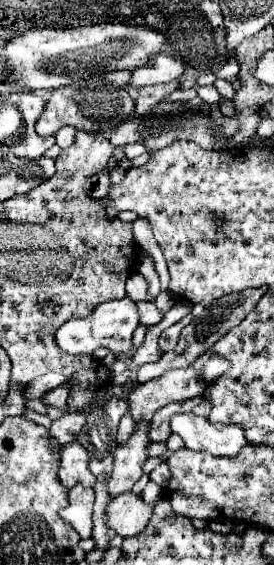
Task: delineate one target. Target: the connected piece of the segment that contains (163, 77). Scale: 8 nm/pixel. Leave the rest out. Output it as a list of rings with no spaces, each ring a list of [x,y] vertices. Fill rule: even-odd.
[[[159,53],[145,67],[137,67],[131,77],[131,85],[157,85],[179,79],[187,69],[187,63],[179,57]]]

